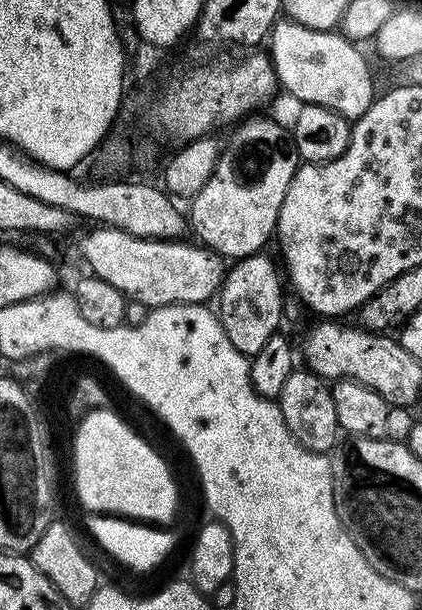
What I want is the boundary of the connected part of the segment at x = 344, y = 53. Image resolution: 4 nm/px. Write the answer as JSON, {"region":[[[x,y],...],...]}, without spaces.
{"region":[[[288,19],[278,20],[277,24],[273,27],[273,32],[271,34],[271,42],[273,41],[273,49],[271,48],[271,60],[273,62],[273,70],[277,72],[277,80],[279,82],[280,88],[282,90],[286,89],[293,97],[298,97],[298,102],[307,105],[322,105],[327,107],[331,111],[335,111],[339,115],[350,119],[356,119],[362,117],[365,112],[371,107],[373,98],[375,96],[375,90],[373,90],[373,73],[369,70],[369,65],[365,62],[365,57],[360,53],[358,46],[354,42],[350,41],[348,38],[342,36],[340,32],[337,31],[315,31],[311,27],[303,27],[299,23]]]}

